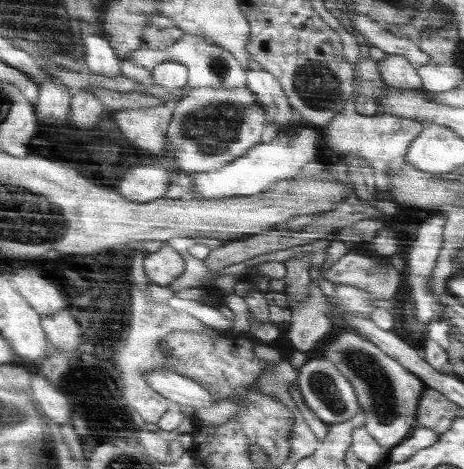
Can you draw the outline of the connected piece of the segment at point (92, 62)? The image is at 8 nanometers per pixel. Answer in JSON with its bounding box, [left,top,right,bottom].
[83,24,121,78]

